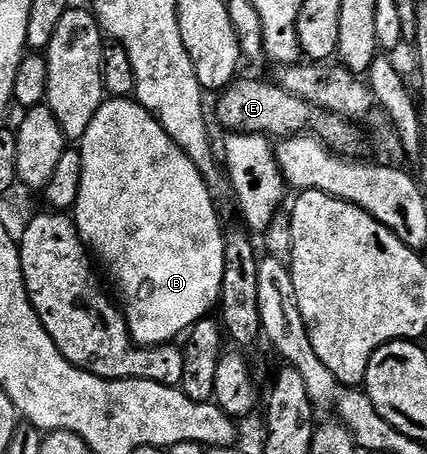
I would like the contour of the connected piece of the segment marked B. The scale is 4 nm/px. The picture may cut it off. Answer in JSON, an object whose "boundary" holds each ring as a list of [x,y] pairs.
{"boundary":[[[105,100],[99,111],[94,115],[90,127],[86,127],[86,135],[78,143],[78,148],[82,159],[82,183],[74,206],[74,220],[76,229],[80,232],[80,239],[94,254],[95,260],[97,262],[100,260],[108,268],[108,273],[112,276],[112,281],[116,284],[117,291],[124,296],[122,312],[124,320],[128,323],[128,333],[133,342],[141,347],[164,347],[167,341],[174,340],[179,333],[181,335],[187,334],[193,325],[205,320],[211,314],[208,312],[211,309],[213,312],[220,300],[222,275],[224,274],[224,238],[226,229],[225,226],[220,226],[220,217],[216,214],[217,202],[212,196],[211,189],[202,179],[196,164],[172,142],[170,135],[166,135],[164,128],[135,100]]]}

